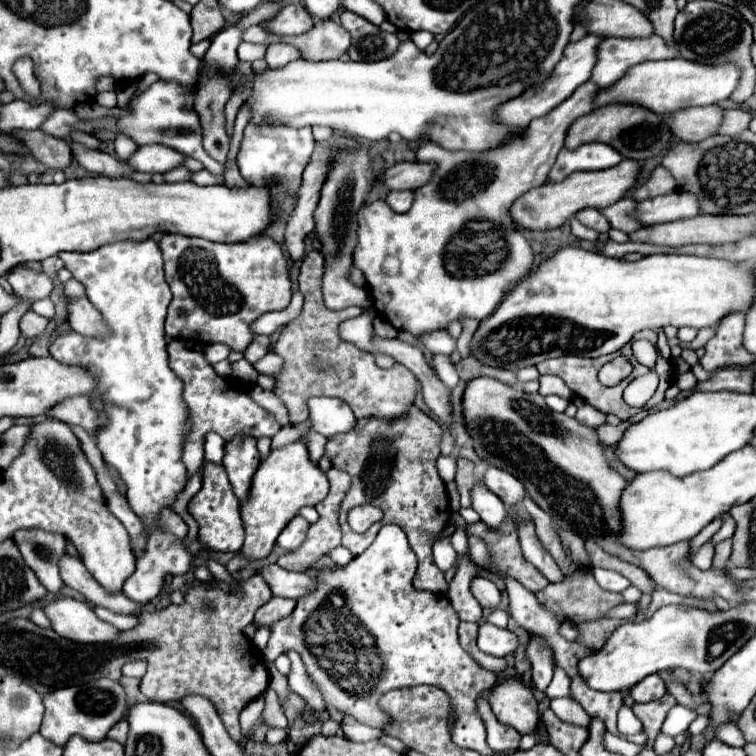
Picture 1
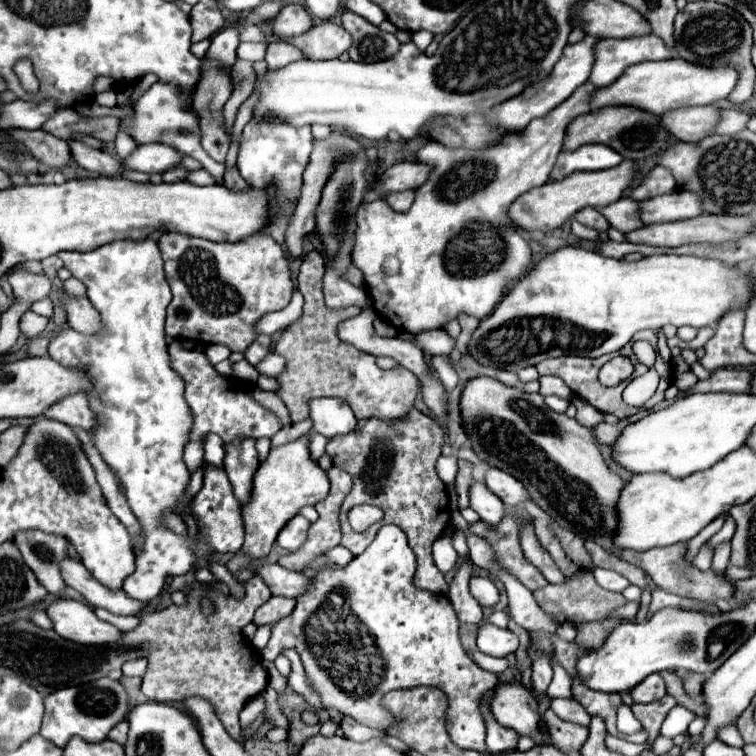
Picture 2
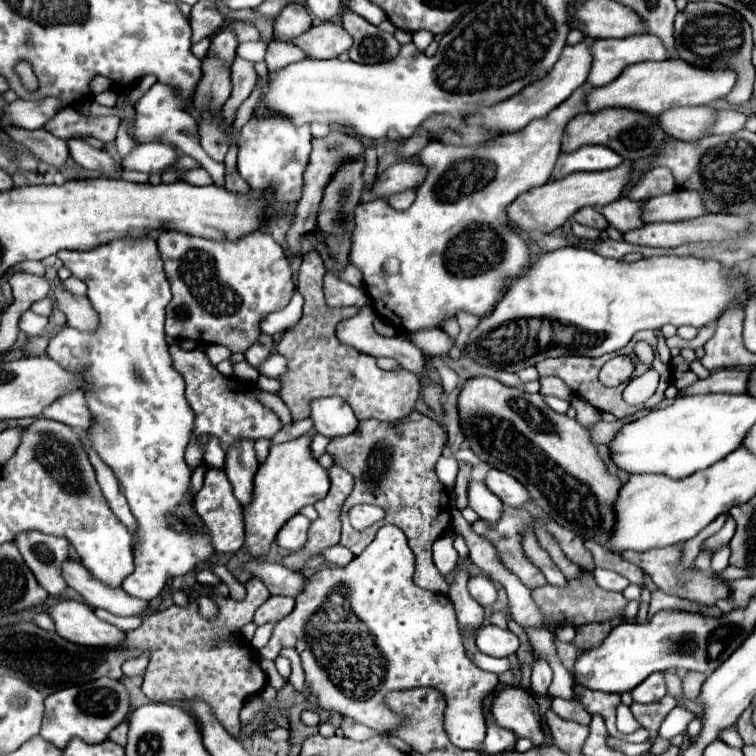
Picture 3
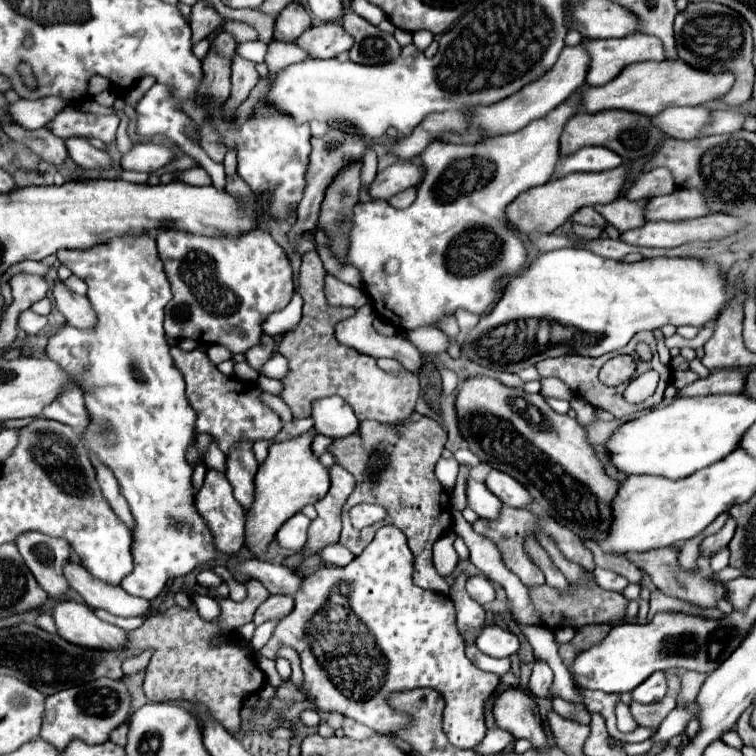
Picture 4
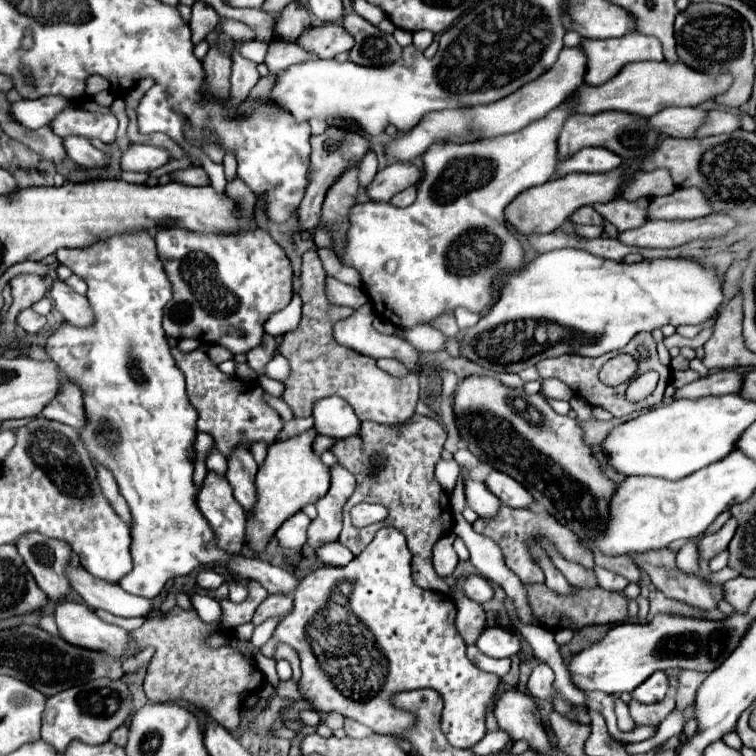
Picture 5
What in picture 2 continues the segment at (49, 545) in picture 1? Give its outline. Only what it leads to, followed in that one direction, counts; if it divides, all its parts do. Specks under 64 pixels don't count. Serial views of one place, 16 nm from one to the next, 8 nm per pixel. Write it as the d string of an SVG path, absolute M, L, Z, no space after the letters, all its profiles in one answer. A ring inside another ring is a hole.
M40 530L18 532L14 538L26 566L36 574L38 582L54 596L66 588L60 576L60 562L68 556L68 540L62 536L44 534Z

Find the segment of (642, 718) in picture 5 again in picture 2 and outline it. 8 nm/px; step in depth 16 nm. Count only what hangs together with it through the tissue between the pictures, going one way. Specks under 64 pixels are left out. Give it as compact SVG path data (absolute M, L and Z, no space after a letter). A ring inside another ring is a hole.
M668 694L662 700L656 700L656 702L650 702L650 704L632 704L634 716L640 720L642 728L646 728L648 734L650 734L648 742L654 742L654 738L658 736L660 724L664 722L666 714L674 708L674 704L676 704L676 700Z

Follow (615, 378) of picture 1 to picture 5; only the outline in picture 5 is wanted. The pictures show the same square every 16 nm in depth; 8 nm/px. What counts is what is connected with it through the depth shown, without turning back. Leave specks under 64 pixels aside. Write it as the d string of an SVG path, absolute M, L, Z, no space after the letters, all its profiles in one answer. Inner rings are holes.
M622 354L622 364L604 364L600 370L600 380L606 386L618 386L622 382L632 380L632 376L638 372L638 362L630 354Z

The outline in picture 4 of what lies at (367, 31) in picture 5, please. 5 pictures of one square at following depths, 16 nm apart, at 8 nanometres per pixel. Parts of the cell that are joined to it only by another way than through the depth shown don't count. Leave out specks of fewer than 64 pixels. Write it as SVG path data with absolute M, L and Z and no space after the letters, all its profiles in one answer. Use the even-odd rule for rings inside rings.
M354 12L344 14L342 26L348 34L354 36L350 60L356 64L388 64L396 60L402 52L400 44L394 40L392 34L378 30Z

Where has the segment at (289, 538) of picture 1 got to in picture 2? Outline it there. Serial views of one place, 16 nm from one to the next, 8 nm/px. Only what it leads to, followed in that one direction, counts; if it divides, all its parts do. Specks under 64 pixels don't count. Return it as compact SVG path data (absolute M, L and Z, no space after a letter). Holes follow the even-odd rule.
M296 514L296 516L280 530L280 534L278 534L278 538L276 538L278 546L282 546L282 548L294 552L296 548L300 548L300 544L304 544L308 526L310 526L310 522L308 522L302 514Z

